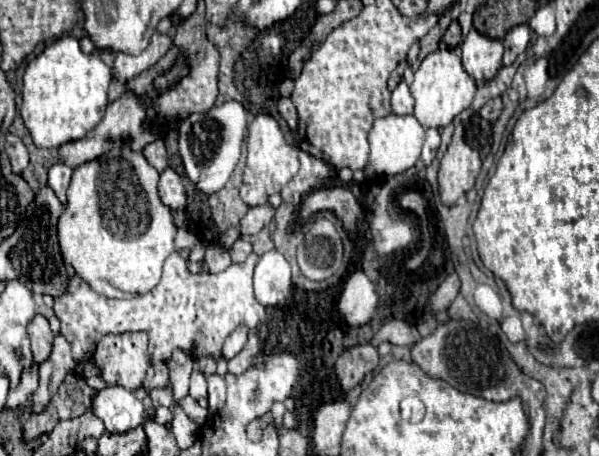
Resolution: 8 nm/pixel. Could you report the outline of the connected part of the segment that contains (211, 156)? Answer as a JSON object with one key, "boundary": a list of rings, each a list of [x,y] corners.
{"boundary":[[[229,100],[221,106],[213,106],[205,114],[193,114],[181,122],[179,154],[185,166],[185,174],[197,186],[199,192],[211,196],[227,184],[235,164],[239,162],[245,130],[247,130],[247,108],[235,100]]]}

